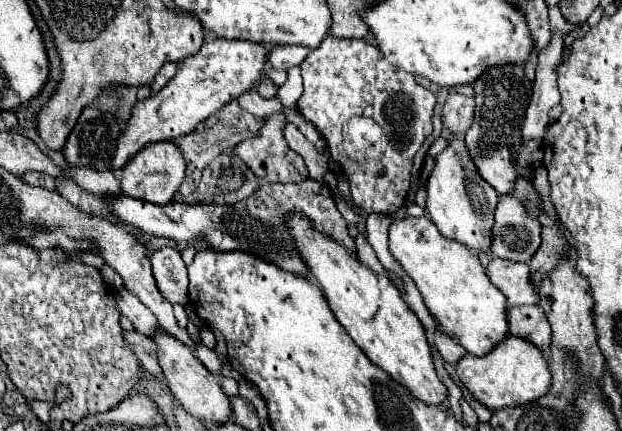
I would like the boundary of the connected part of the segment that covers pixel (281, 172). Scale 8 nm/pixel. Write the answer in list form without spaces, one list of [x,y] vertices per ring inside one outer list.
[[[278,112],[278,114],[272,114],[266,118],[266,124],[262,126],[262,130],[258,132],[258,136],[250,138],[250,140],[244,140],[242,144],[238,144],[232,154],[240,156],[250,168],[252,172],[266,180],[266,182],[304,182],[308,178],[308,168],[302,160],[300,154],[296,154],[284,140],[284,126],[288,124],[288,118],[286,114]]]

